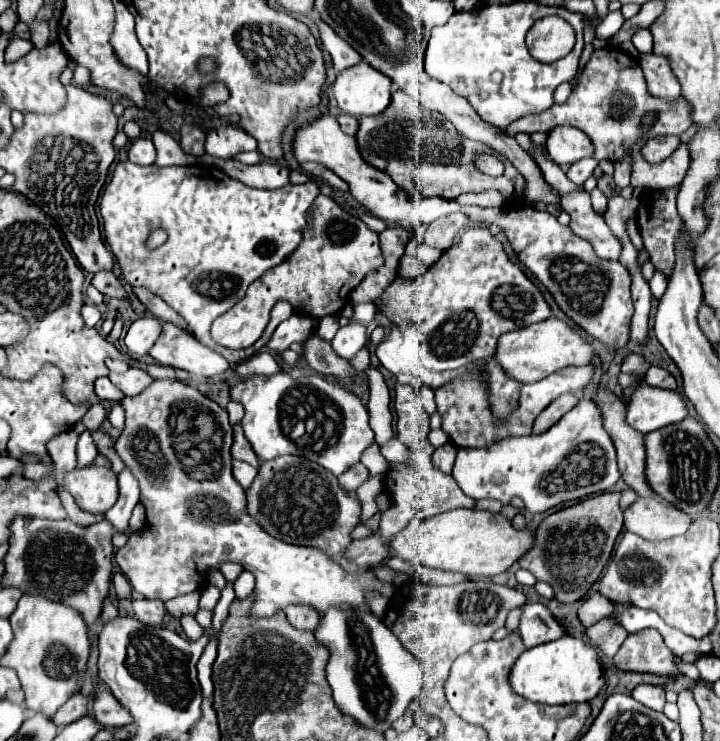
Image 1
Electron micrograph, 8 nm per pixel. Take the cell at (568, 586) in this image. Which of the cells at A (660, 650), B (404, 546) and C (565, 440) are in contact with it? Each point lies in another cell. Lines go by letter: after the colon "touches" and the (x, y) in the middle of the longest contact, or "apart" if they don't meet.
A: apart
B: touches (530, 548)
C: touches (586, 496)

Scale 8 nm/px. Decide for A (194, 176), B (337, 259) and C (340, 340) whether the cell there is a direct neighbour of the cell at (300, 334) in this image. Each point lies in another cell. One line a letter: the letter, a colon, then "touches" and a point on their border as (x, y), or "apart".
A: touches (277, 327)
B: touches (307, 314)
C: apart

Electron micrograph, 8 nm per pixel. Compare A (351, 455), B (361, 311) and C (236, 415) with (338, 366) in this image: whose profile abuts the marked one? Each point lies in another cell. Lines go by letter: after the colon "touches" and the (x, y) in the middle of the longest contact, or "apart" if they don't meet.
A: touches (324, 375)
B: apart
C: apart

